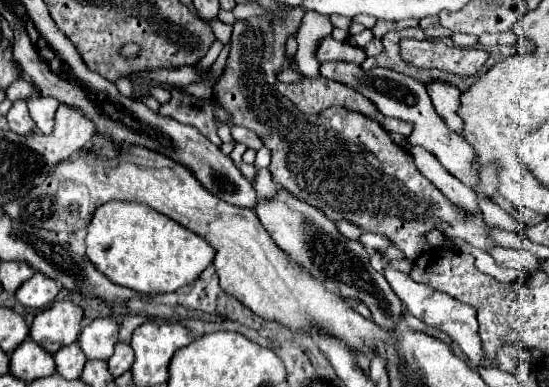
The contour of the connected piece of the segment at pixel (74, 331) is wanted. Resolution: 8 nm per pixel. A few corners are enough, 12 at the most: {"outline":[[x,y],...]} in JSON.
{"outline":[[54,302],[32,320],[30,340],[46,352],[76,342],[80,306]]}

